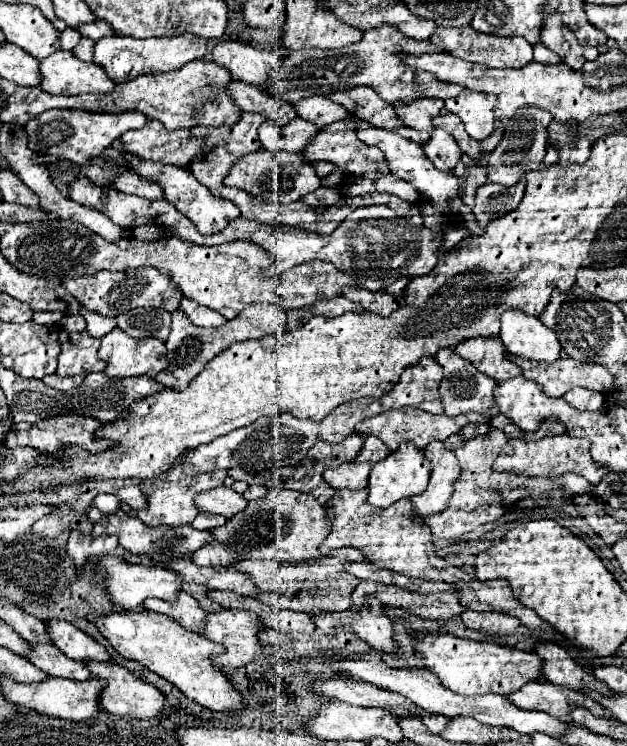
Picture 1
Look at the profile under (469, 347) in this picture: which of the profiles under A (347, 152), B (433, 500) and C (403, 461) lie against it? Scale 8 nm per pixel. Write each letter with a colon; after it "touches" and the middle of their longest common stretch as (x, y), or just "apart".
A: apart
B: apart
C: apart

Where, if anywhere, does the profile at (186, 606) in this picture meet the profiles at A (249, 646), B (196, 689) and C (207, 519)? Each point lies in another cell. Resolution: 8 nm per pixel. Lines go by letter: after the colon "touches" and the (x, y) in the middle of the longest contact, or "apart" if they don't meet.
A: touches (204, 622)
B: touches (174, 620)
C: apart

